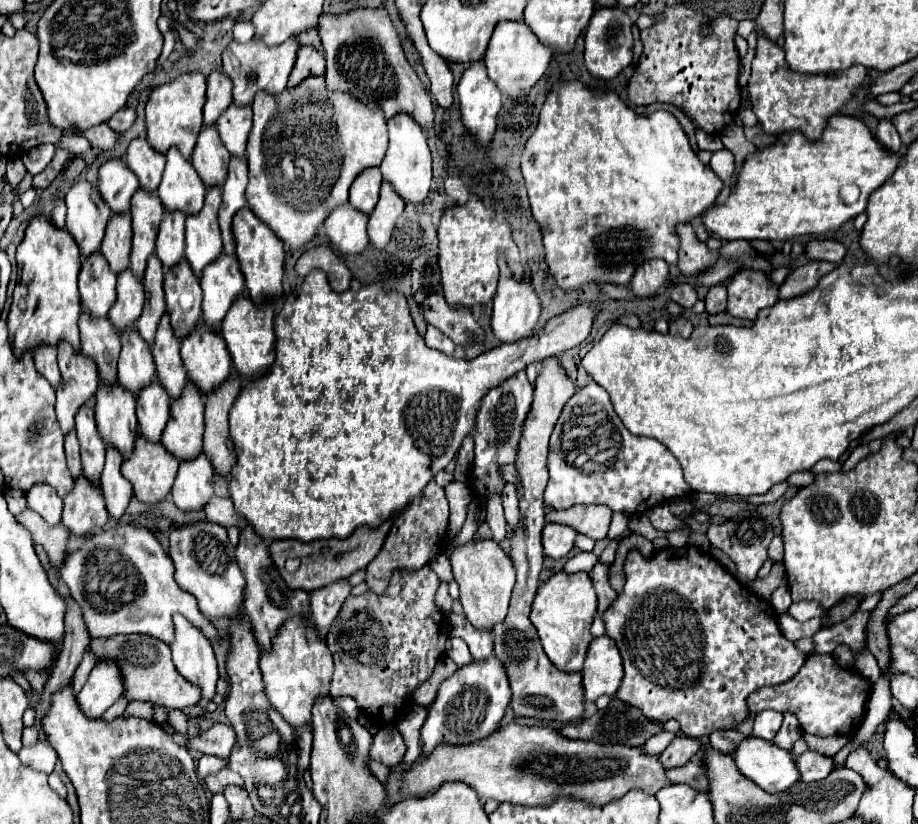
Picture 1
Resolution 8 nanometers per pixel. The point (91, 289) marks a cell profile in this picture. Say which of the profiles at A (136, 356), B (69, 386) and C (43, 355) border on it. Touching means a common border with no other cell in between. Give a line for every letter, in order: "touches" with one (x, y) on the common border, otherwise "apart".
A: apart
B: apart
C: apart

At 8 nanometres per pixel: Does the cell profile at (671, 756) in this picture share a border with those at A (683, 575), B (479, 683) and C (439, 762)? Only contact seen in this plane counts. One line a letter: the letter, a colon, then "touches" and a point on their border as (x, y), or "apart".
A: touches (694, 737)
B: apart
C: touches (660, 762)

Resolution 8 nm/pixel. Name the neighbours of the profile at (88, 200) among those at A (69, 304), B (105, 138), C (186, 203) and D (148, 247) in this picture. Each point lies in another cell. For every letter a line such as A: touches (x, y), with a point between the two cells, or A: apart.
A: touches (74, 240)
B: apart
C: apart
D: apart

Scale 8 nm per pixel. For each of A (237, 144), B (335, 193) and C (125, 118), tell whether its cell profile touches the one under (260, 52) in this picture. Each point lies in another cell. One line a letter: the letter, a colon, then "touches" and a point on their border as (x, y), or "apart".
A: touches (241, 105)
B: touches (267, 93)
C: apart

